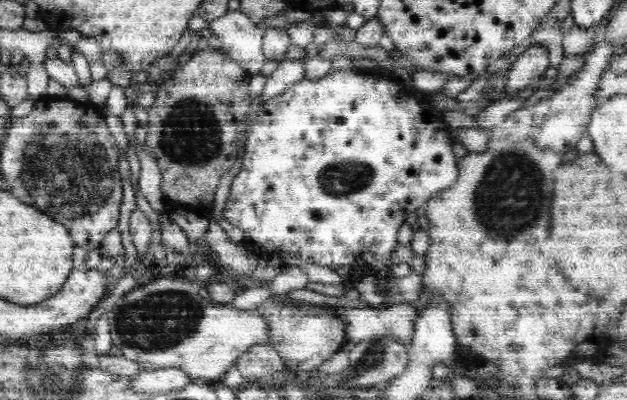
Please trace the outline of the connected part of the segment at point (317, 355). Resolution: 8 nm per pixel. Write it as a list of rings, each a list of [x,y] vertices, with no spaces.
[[[284,294],[270,296],[262,304],[262,313],[270,327],[269,343],[280,354],[288,370],[305,374],[317,370],[326,359],[338,353],[346,339],[344,322],[326,310],[310,311],[301,309],[290,300],[284,300]]]

